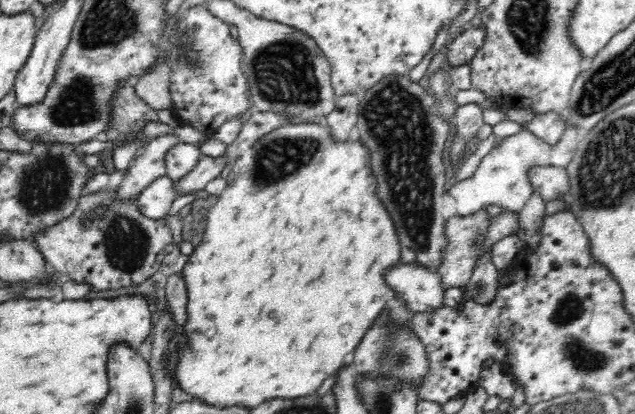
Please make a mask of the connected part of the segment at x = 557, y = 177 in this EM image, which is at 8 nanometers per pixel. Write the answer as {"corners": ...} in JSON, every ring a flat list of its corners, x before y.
{"corners":[[533,165,526,170,526,175,532,188,541,193,544,202,547,202,558,192,564,198,569,195,567,173,563,167]]}

